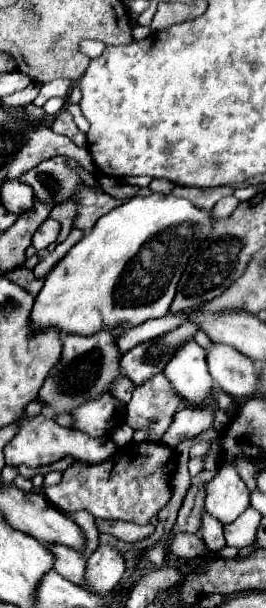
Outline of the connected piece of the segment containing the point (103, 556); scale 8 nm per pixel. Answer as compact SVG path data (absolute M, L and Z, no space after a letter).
M99 544L89 558L89 584L85 584L85 588L93 588L93 592L111 592L113 586L121 580L123 572L125 572L123 552L111 544Z

